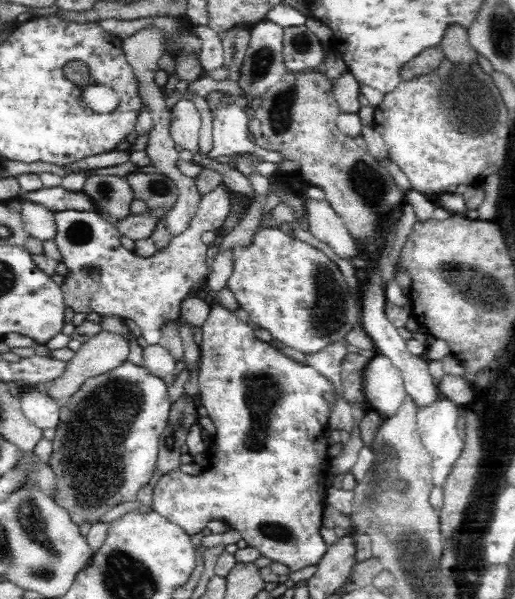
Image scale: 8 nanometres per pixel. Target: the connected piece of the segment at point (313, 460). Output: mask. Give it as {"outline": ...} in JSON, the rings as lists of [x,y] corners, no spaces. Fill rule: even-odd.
{"outline":[[[213,304],[209,316],[205,319],[201,328],[203,329],[203,342],[199,378],[201,391],[200,404],[207,409],[207,416],[211,418],[216,426],[217,434],[215,439],[217,439],[219,450],[217,452],[209,452],[210,463],[207,468],[203,469],[203,473],[198,476],[183,474],[179,470],[163,474],[153,489],[152,507],[163,518],[183,527],[190,535],[201,531],[210,520],[224,520],[231,529],[235,529],[241,534],[248,546],[256,548],[261,557],[269,559],[272,563],[282,564],[287,568],[288,574],[301,572],[301,570],[311,568],[311,566],[319,566],[319,562],[325,556],[329,545],[323,540],[323,536],[321,536],[324,518],[323,509],[327,504],[325,493],[327,486],[325,480],[329,475],[331,457],[331,454],[325,447],[327,446],[327,441],[325,441],[324,437],[330,410],[335,405],[335,387],[328,378],[321,376],[313,367],[301,365],[286,357],[279,350],[272,348],[269,344],[259,341],[254,335],[253,330],[247,324],[239,321],[234,313],[225,307],[222,308],[219,305]]]}

